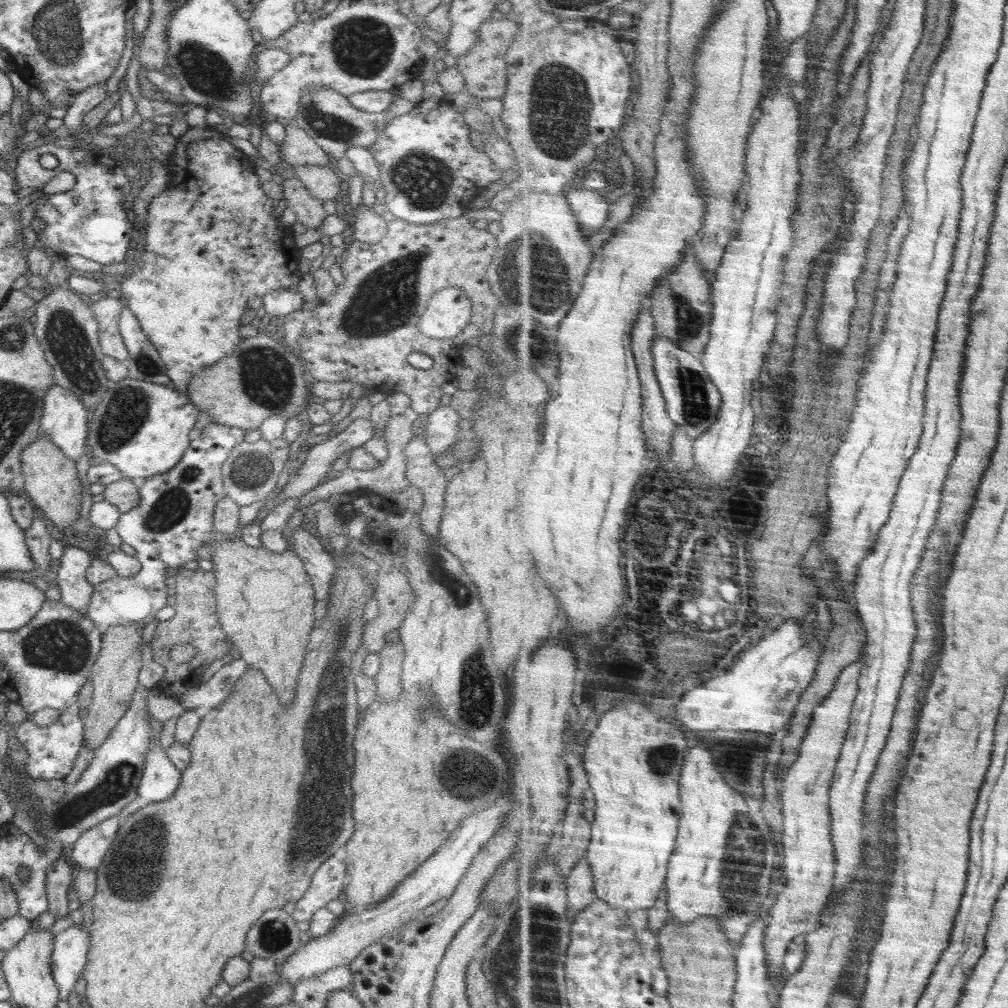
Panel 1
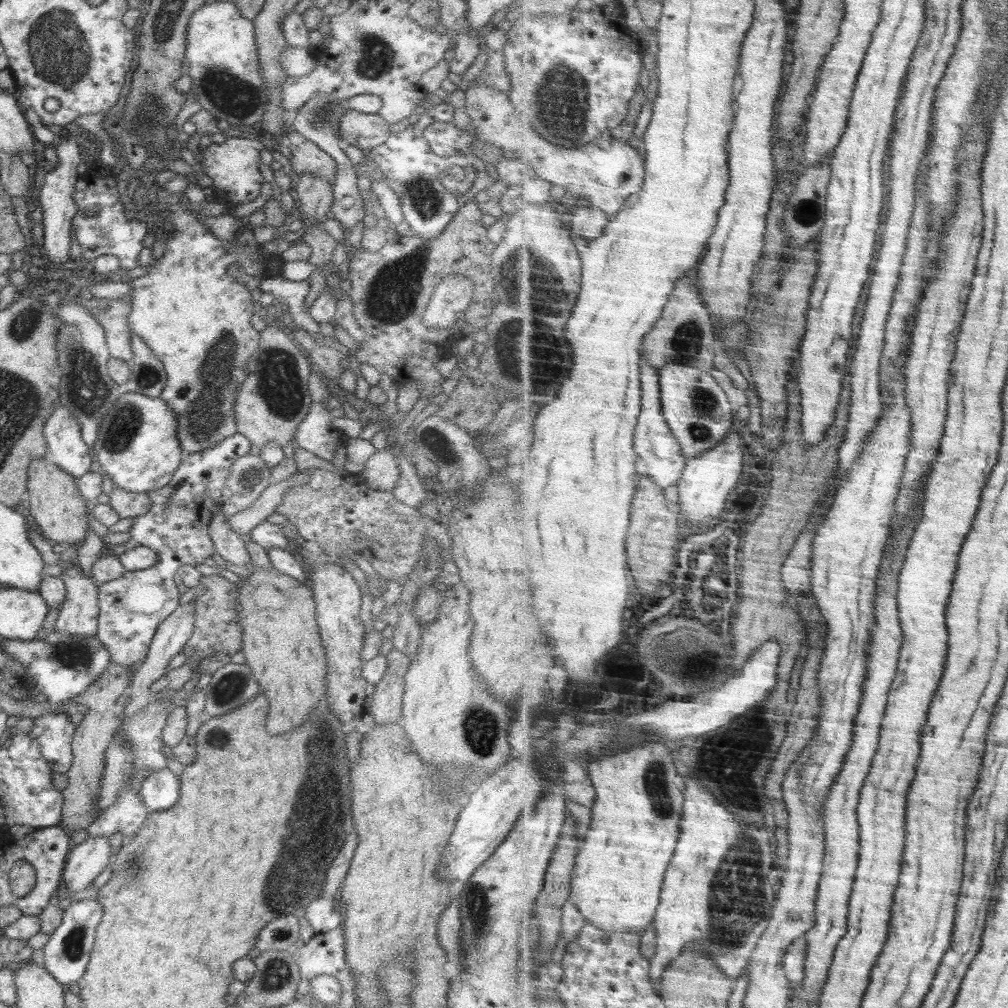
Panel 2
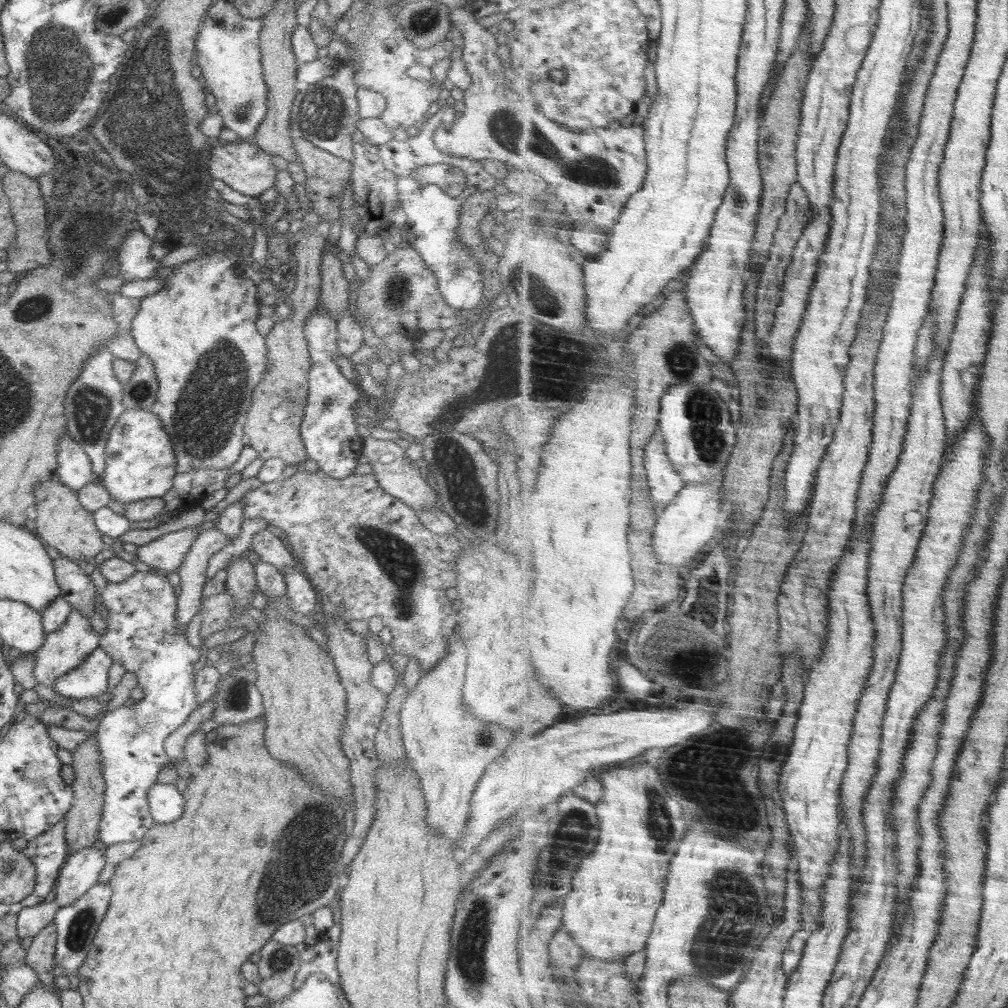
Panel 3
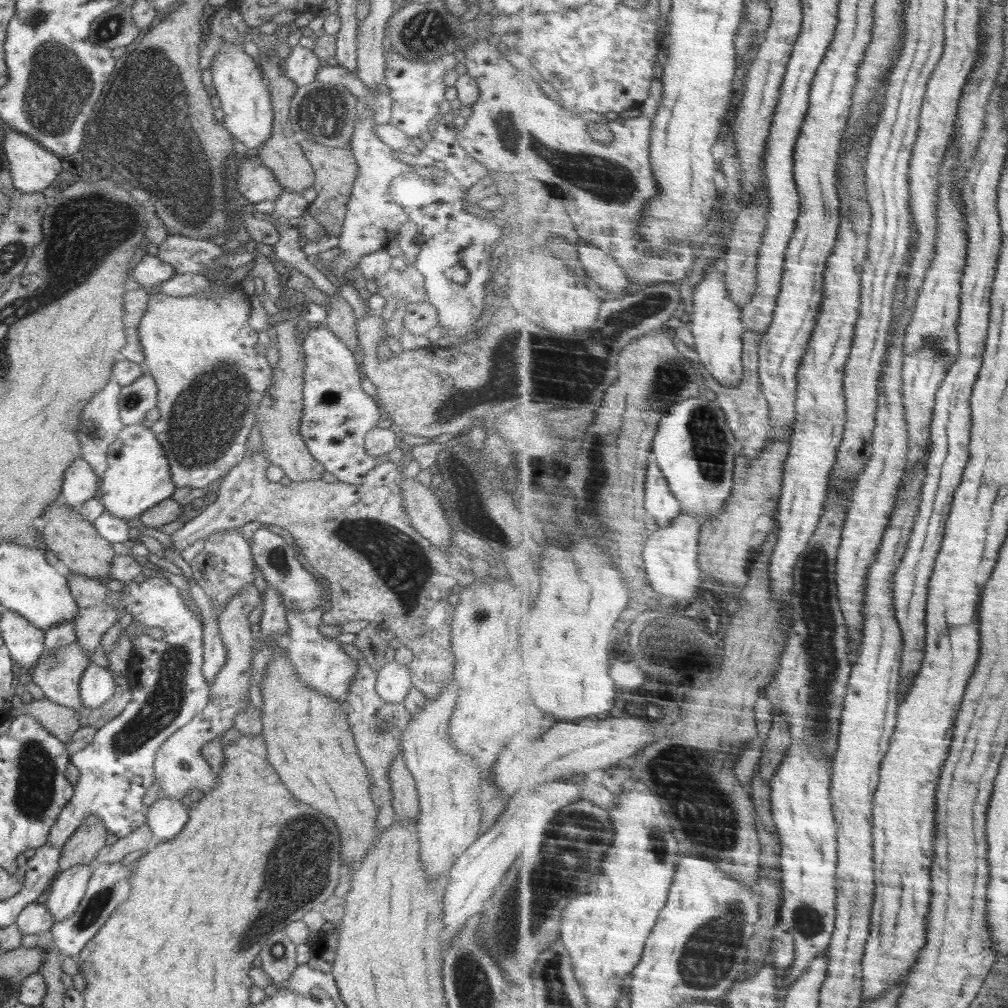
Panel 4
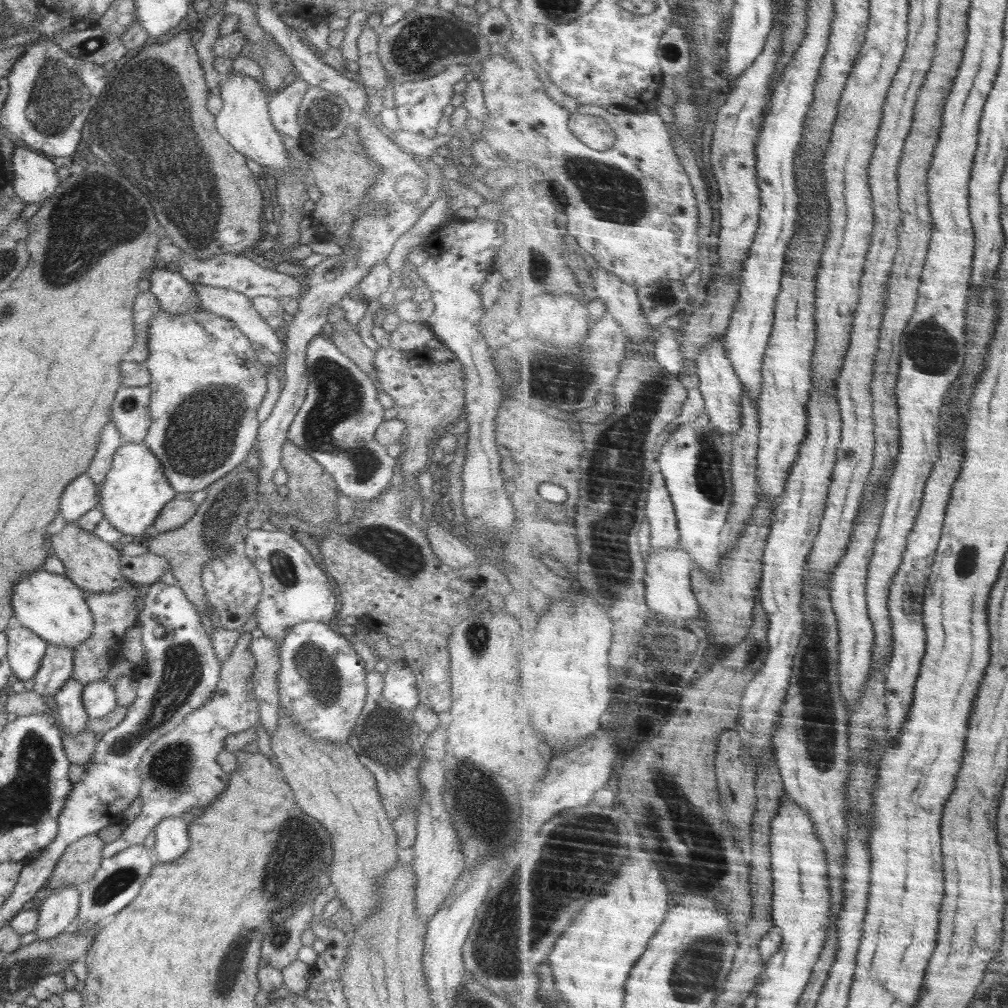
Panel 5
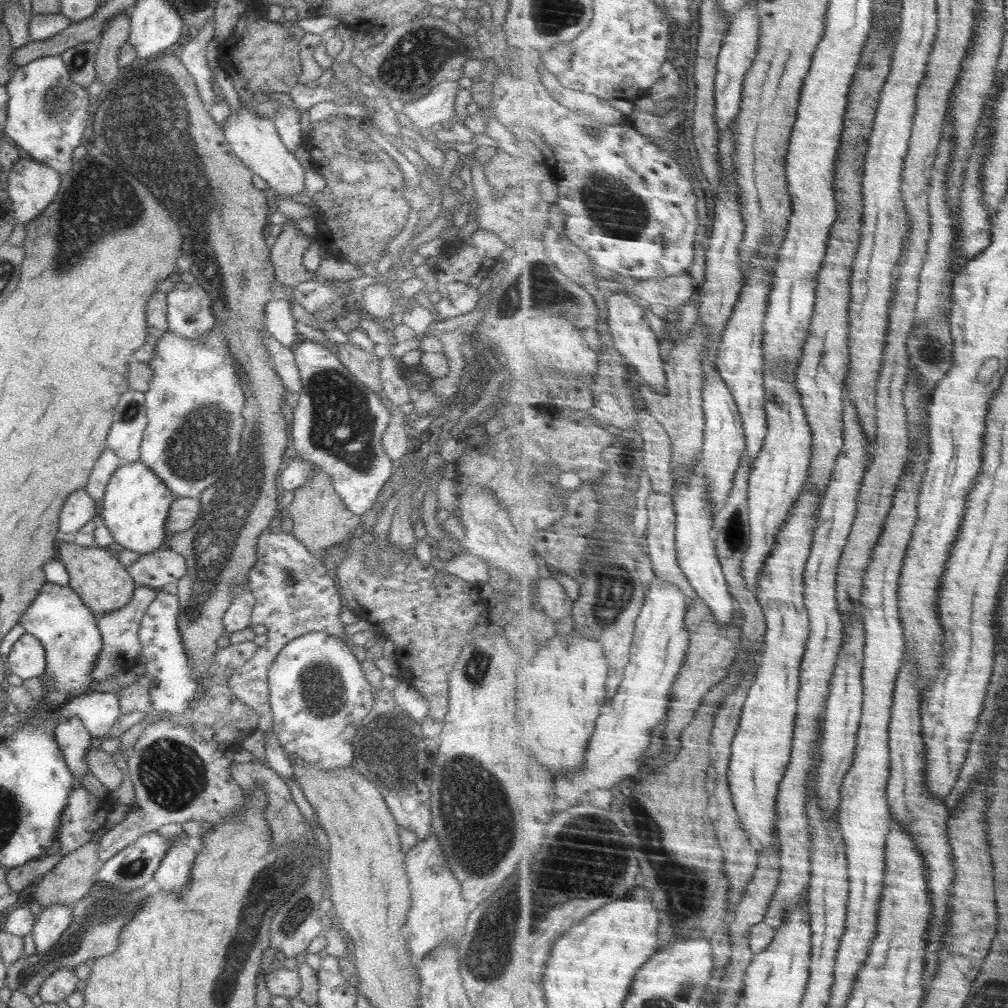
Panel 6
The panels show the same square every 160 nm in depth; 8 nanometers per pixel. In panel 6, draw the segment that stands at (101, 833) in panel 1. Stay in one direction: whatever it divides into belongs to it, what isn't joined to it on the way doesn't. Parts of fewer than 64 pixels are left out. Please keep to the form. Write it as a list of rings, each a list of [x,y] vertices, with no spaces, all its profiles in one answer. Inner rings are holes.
[[[58,903],[47,907],[37,910],[37,917],[31,930],[36,952],[42,957],[48,955],[48,951],[53,948],[73,921],[71,907]]]

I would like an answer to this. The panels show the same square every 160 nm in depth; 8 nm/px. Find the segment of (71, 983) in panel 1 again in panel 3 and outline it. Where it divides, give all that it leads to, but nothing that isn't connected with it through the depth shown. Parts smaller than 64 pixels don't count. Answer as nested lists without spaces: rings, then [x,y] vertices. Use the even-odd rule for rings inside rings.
[[[109,881],[106,883],[97,882],[90,890],[87,890],[77,901],[63,906],[55,914],[57,939],[55,942],[55,964],[64,968],[66,974],[76,974],[80,965],[86,960],[87,954],[92,947],[98,925],[104,919],[109,910],[112,887]]]

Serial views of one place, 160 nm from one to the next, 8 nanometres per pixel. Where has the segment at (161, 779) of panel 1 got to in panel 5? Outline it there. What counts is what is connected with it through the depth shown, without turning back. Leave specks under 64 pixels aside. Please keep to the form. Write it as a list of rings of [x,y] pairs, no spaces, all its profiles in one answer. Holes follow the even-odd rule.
[[[182,817],[162,819],[155,832],[155,857],[158,863],[169,863],[180,858],[190,848],[188,829]]]

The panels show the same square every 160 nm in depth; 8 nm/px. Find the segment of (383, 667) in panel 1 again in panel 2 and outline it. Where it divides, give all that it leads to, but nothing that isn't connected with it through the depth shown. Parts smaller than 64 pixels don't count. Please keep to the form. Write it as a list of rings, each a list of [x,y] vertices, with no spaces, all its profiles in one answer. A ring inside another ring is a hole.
[[[393,648],[386,658],[388,668],[381,681],[375,684],[376,694],[372,698],[372,706],[369,709],[378,724],[400,721],[406,672],[410,666],[408,658],[401,651]]]

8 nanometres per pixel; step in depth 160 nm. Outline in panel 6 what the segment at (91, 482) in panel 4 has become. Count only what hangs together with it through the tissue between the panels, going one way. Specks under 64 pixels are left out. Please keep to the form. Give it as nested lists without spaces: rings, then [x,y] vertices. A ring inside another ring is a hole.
[[[85,488],[76,490],[70,494],[70,498],[64,502],[62,514],[60,514],[60,530],[62,538],[71,538],[90,519],[95,518],[96,505]]]

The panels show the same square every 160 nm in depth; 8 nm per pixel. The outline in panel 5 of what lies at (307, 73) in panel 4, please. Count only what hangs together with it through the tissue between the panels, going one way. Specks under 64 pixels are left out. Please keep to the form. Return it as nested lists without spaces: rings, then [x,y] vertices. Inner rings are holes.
[[[298,76],[294,82],[269,94],[268,106],[274,128],[282,135],[301,139],[304,132],[299,125],[299,106],[310,85]]]

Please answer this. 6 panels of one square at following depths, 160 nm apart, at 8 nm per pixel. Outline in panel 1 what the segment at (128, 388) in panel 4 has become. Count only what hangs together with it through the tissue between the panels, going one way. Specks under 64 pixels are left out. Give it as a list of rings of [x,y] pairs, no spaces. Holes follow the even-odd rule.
[[[126,307],[122,309],[118,326],[129,352],[129,357],[124,361],[129,376],[139,381],[153,382],[174,388],[175,384],[167,375],[165,362],[161,359],[151,340],[144,334],[138,319],[130,309]]]

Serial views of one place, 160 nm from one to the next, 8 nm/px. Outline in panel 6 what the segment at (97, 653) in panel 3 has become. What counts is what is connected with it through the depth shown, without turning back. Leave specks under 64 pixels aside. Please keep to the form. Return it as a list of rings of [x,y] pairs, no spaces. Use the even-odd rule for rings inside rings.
[[[94,691],[73,698],[60,709],[52,712],[52,723],[56,727],[60,719],[68,715],[76,715],[88,730],[95,742],[108,738],[110,727],[121,715],[119,698],[113,693]]]

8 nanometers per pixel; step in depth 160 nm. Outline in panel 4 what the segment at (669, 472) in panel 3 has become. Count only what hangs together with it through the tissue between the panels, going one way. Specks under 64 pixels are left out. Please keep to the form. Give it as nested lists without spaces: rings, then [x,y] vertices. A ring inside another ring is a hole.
[[[654,458],[647,478],[646,508],[650,519],[655,520],[662,528],[670,526],[674,518],[682,512],[682,501],[676,496],[665,472]]]

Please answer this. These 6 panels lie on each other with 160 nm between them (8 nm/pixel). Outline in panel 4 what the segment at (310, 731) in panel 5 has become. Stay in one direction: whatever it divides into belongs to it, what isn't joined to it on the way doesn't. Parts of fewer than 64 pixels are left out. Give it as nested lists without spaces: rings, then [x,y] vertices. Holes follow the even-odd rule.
[[[320,607],[305,611],[287,610],[285,618],[289,624],[289,632],[285,651],[298,680],[314,692],[330,696],[332,700],[338,702],[338,706],[342,709],[346,704],[349,686],[356,676],[358,662],[353,660],[350,649],[336,638],[326,637],[320,633],[318,626],[325,613],[326,610]]]

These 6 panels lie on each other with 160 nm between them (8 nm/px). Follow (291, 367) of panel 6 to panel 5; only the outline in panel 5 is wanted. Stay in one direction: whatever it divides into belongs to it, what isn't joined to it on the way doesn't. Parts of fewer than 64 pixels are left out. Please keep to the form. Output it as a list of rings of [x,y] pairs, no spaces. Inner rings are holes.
[[[202,283],[192,285],[198,293],[202,309],[234,322],[252,344],[260,344],[277,356],[282,354],[283,336],[279,336],[257,313],[252,299],[228,288],[216,288]]]

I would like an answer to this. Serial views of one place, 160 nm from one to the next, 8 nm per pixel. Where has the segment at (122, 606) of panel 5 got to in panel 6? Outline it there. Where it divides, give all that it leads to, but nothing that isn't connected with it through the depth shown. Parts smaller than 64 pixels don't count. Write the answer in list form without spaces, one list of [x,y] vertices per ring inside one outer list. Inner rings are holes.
[[[137,586],[132,593],[131,601],[125,607],[97,617],[97,627],[102,638],[103,646],[102,650],[100,650],[100,656],[98,656],[98,662],[94,666],[94,672],[92,672],[92,679],[94,681],[108,681],[116,672],[137,668],[135,665],[136,658],[142,650],[137,634],[140,621],[144,612],[146,612],[146,609],[153,601],[153,598],[157,595],[157,592],[158,589],[153,589],[152,587]]]

